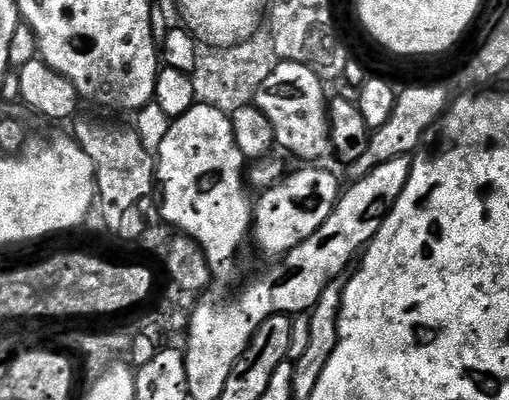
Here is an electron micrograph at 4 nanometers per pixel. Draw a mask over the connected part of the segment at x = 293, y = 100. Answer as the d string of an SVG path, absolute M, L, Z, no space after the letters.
M279 61L272 75L256 91L253 104L268 115L279 150L287 149L302 163L318 163L321 157L331 156L328 89L316 71L304 67L304 63Z

